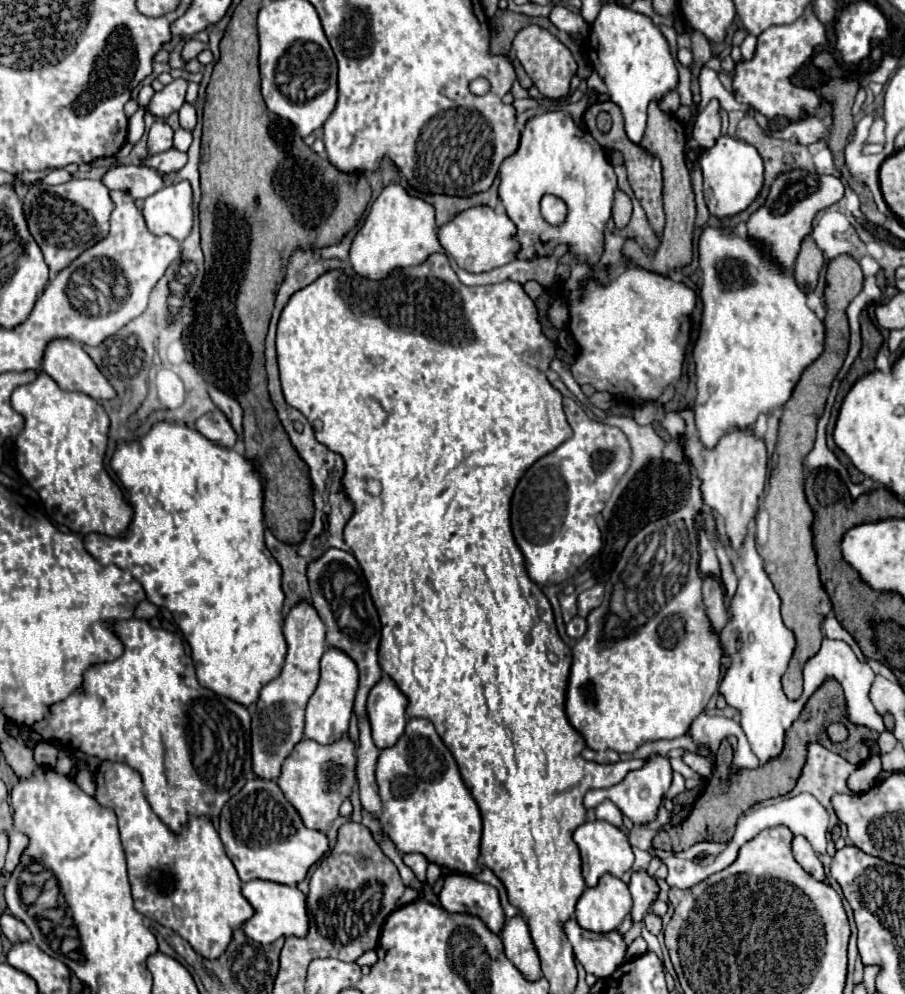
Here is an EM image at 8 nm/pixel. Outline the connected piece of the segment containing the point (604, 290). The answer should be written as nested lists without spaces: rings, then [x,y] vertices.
[[[627,266],[619,276],[609,278],[609,282],[591,278],[589,284],[583,284],[579,290],[567,290],[565,296],[569,304],[567,332],[579,348],[571,364],[571,374],[579,384],[593,384],[595,390],[607,390],[617,398],[623,396],[641,404],[655,400],[667,384],[679,380],[691,336],[689,314],[697,304],[697,294],[687,284],[639,266]]]

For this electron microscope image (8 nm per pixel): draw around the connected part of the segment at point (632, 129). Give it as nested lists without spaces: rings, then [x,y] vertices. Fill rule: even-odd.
[[[605,2],[599,10],[599,16],[591,24],[587,44],[589,52],[595,56],[591,60],[593,70],[603,78],[609,98],[623,112],[627,138],[639,144],[645,132],[649,100],[659,100],[665,92],[677,86],[677,68],[665,36],[649,16],[617,2]]]

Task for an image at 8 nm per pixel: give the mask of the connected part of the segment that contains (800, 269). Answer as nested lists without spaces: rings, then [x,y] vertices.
[[[805,236],[801,242],[799,256],[795,260],[795,278],[797,278],[797,284],[803,292],[815,290],[823,264],[825,264],[825,260],[823,260],[821,250],[817,248],[817,244],[813,242],[811,236]]]

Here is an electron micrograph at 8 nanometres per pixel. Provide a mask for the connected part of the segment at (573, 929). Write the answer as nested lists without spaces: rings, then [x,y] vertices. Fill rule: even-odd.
[[[575,918],[565,924],[565,934],[573,946],[577,962],[583,964],[585,972],[607,978],[625,958],[627,944],[619,930],[597,934],[583,930]]]

